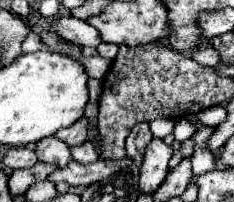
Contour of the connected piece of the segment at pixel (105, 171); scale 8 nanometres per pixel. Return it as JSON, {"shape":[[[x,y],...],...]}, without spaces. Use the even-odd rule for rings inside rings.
{"shape":[[[123,158],[123,160],[97,160],[93,164],[79,164],[75,160],[71,160],[65,168],[55,170],[49,180],[51,182],[67,182],[73,186],[89,186],[95,184],[103,178],[113,176],[117,170],[129,168],[131,166],[131,158]]]}

